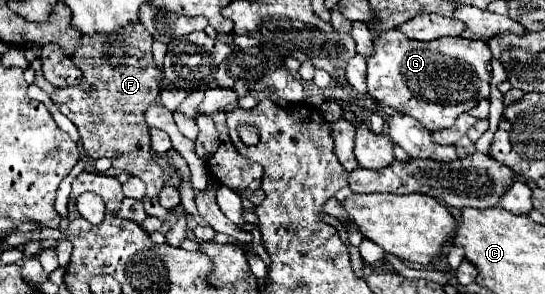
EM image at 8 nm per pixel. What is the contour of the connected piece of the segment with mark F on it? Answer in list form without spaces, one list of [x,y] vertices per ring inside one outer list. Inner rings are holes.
[[[141,23],[127,27],[119,39],[87,39],[85,35],[71,57],[83,71],[81,85],[55,89],[51,99],[57,109],[77,125],[85,155],[93,159],[107,157],[115,169],[143,179],[147,185],[147,195],[143,197],[147,213],[157,217],[161,223],[171,225],[177,217],[171,209],[165,209],[159,203],[159,191],[165,181],[161,167],[153,159],[149,127],[143,119],[145,109],[157,101],[163,87],[161,73],[151,57],[151,45],[153,37]]]

